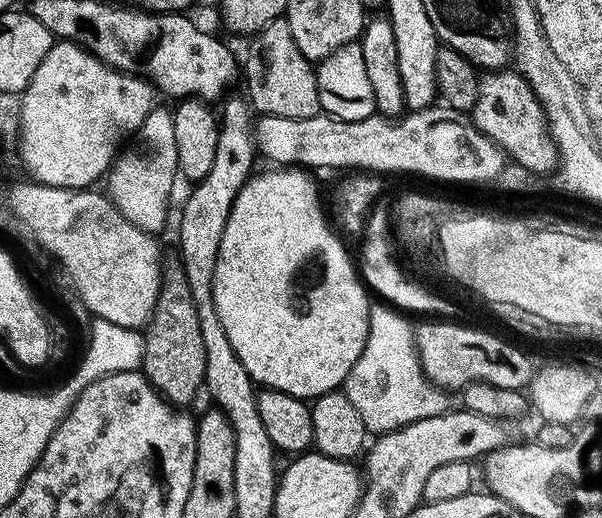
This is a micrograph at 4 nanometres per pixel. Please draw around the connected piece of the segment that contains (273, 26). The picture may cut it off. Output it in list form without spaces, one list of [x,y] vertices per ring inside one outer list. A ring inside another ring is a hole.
[[[286,17],[275,18],[269,25],[259,31],[250,39],[251,47],[247,50],[247,62],[245,58],[245,78],[247,74],[246,97],[250,105],[254,107],[260,115],[272,114],[273,116],[289,116],[290,118],[308,118],[320,113],[319,89],[315,79],[316,67],[303,55],[301,48],[293,40],[289,32],[289,24]]]

